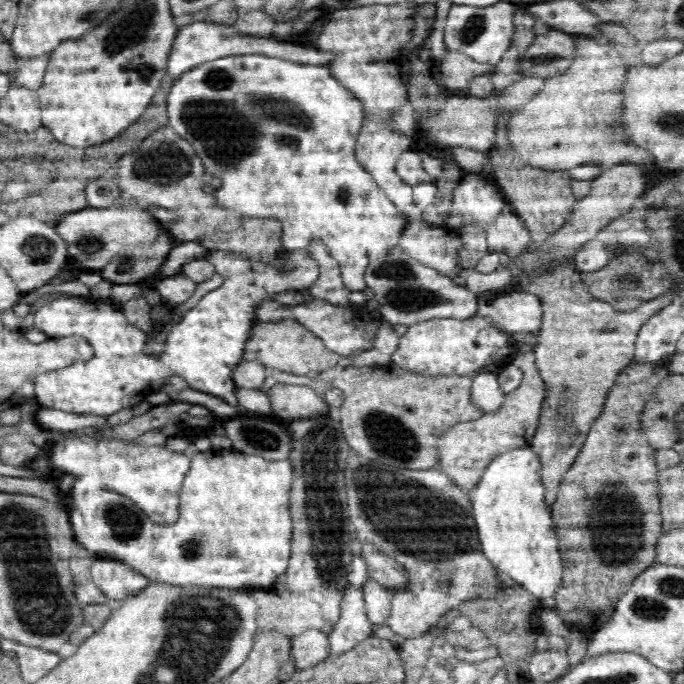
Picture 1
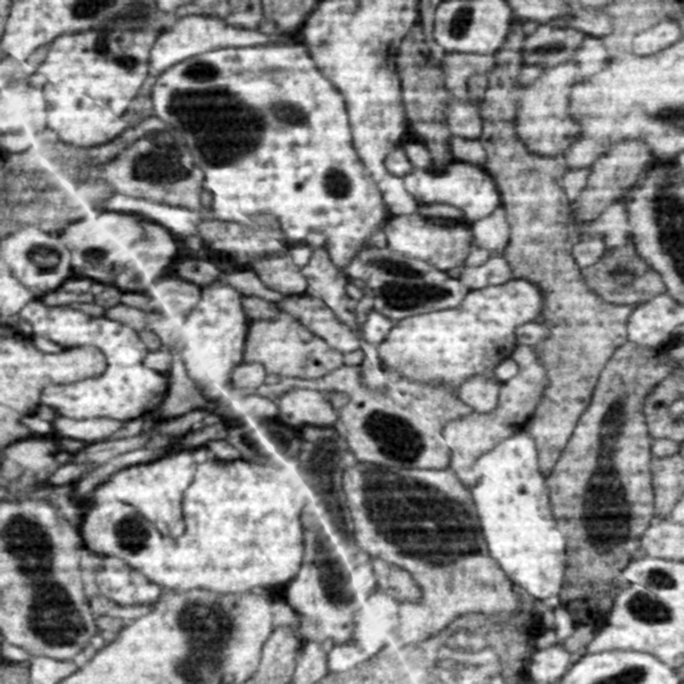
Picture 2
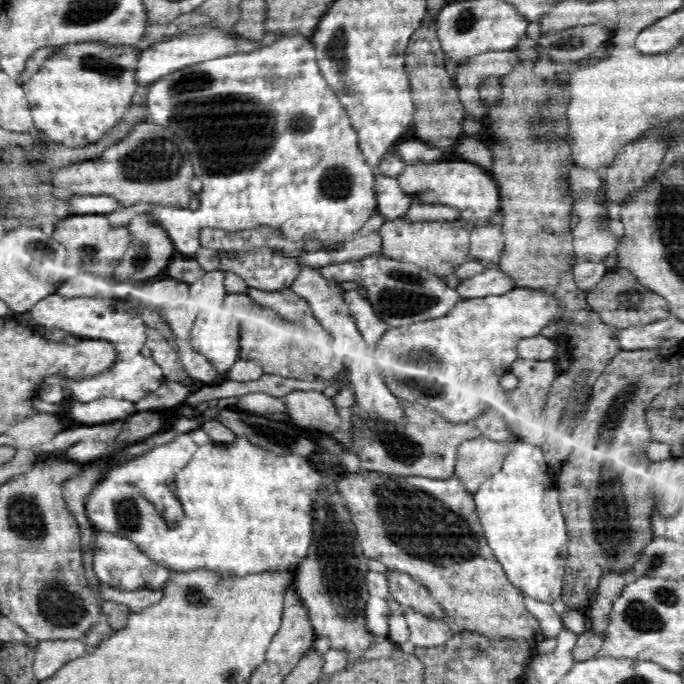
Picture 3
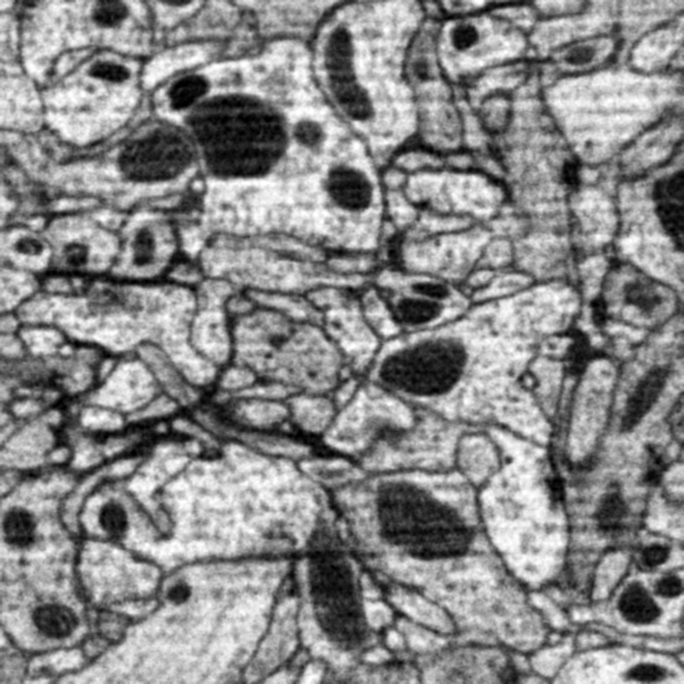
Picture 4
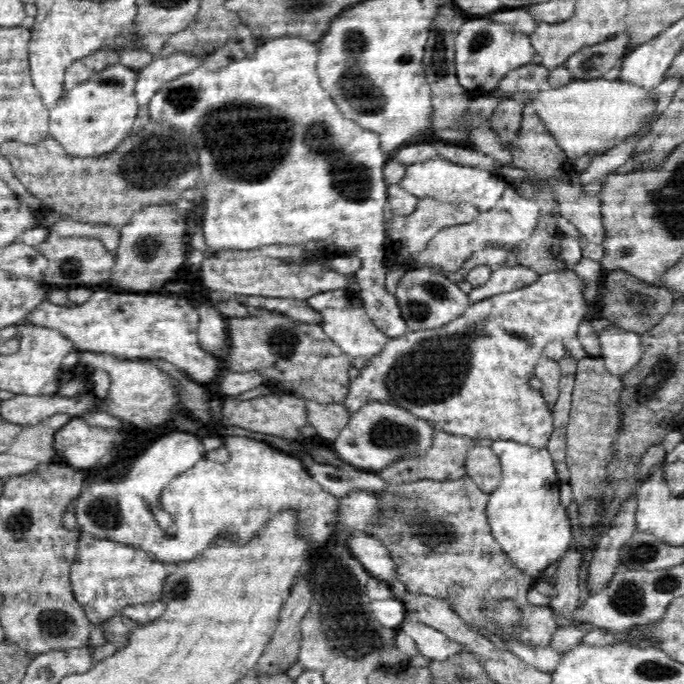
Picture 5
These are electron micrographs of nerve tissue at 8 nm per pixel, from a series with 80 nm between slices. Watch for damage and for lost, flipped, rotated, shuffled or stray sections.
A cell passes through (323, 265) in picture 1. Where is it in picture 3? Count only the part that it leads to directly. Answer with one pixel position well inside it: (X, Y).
(324, 295)

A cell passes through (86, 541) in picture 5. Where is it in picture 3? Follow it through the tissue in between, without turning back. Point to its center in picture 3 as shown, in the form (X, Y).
(119, 563)

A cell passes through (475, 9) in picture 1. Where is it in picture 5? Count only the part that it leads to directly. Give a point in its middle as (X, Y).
(484, 51)

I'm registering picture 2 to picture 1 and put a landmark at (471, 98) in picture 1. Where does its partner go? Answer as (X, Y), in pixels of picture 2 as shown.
(463, 89)

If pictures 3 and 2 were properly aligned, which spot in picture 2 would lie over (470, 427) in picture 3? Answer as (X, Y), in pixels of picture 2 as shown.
(462, 410)

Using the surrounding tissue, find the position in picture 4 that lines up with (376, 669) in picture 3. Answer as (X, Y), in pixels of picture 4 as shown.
(365, 669)

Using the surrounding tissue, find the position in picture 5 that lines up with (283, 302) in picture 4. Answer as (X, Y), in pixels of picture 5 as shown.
(287, 306)

